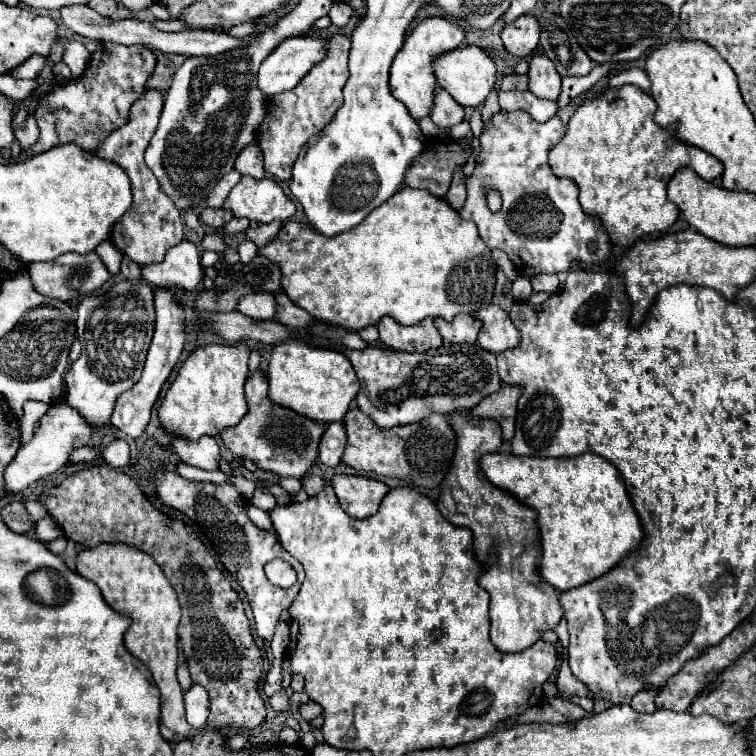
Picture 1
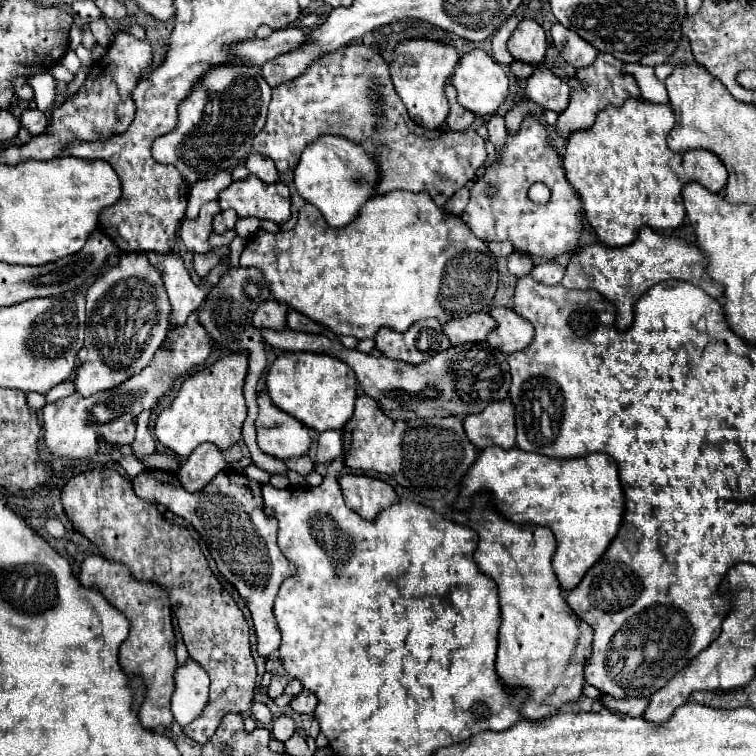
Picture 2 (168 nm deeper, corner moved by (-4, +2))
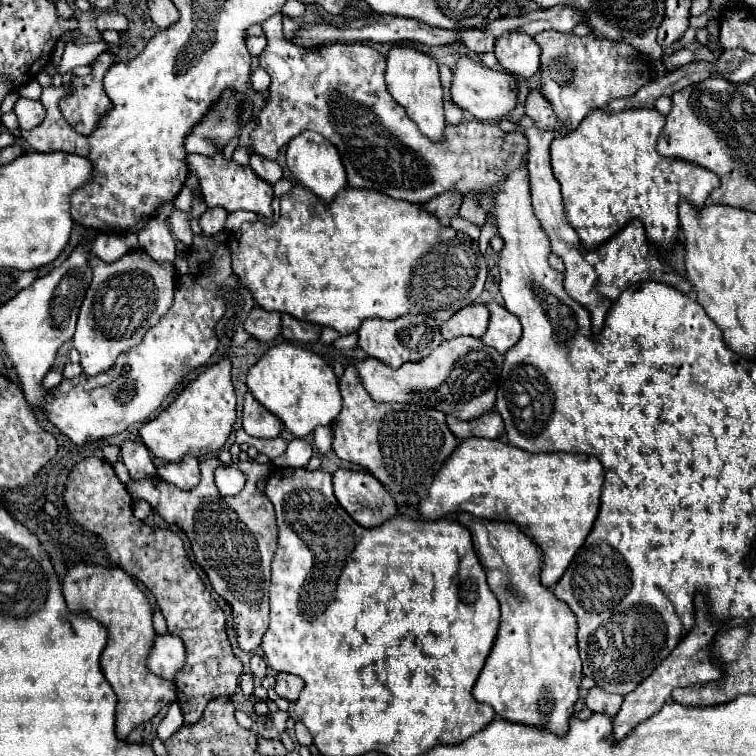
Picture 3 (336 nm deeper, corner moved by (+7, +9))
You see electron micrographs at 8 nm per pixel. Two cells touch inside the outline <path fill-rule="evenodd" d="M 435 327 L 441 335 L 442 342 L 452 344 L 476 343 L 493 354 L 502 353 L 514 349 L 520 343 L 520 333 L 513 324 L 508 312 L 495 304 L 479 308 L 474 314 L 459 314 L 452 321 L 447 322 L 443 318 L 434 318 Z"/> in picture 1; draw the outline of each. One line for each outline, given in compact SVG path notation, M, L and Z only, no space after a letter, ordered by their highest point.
M495 304L479 308L474 317L481 321L482 326L476 344L493 354L514 349L520 343L520 333L513 324L508 312Z
M459 314L452 321L434 318L435 327L441 335L442 342L452 344L476 343L482 323L474 314Z

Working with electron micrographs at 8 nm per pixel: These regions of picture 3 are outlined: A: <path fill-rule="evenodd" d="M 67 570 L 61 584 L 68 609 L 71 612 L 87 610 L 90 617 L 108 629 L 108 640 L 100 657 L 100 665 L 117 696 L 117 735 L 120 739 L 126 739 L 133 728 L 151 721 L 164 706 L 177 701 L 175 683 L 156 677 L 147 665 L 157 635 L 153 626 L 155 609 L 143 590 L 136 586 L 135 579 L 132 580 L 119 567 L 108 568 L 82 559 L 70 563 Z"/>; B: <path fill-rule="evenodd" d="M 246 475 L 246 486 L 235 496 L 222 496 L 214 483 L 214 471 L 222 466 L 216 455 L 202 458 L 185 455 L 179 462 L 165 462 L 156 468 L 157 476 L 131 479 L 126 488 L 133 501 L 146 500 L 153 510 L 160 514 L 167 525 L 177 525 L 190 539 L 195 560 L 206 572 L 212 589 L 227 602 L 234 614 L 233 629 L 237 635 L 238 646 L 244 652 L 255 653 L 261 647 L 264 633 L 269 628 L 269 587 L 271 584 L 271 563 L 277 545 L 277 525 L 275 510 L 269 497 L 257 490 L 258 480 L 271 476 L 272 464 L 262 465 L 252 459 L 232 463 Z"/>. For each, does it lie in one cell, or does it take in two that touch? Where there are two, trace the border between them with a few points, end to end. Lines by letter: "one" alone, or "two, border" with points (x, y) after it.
A: one
B: two, border (200, 458), (200, 480), (190, 489), (179, 489), (157, 476)

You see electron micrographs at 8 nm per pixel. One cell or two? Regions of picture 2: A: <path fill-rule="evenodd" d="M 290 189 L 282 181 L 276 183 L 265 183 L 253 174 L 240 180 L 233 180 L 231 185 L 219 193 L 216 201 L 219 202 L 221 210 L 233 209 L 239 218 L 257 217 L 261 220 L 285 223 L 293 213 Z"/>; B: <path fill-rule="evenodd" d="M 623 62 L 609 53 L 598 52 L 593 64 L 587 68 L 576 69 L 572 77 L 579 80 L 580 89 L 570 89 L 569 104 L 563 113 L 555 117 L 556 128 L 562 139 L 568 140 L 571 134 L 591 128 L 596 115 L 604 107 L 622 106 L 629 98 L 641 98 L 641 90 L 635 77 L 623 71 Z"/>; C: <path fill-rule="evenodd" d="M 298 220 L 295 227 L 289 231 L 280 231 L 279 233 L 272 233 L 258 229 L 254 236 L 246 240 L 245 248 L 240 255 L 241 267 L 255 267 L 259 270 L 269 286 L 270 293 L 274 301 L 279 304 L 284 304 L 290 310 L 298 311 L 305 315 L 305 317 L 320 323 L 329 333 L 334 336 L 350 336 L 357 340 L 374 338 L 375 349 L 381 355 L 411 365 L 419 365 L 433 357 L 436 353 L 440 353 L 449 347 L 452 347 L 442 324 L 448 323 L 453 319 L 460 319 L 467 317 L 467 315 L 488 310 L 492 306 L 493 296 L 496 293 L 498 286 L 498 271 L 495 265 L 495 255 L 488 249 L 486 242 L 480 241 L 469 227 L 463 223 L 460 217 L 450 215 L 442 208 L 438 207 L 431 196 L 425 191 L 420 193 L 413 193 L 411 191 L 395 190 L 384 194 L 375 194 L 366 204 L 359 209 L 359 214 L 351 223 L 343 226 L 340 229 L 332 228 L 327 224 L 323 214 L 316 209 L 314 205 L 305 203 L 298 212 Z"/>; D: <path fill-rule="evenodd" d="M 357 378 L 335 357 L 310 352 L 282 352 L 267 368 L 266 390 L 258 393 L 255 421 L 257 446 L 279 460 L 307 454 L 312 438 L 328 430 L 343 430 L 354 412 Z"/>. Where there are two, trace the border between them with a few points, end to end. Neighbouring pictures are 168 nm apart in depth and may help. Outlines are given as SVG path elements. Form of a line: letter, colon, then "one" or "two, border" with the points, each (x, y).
A: one
B: one
C: two, border (441, 324), (436, 318), (423, 318), (401, 331), (383, 326), (374, 337)
D: two, border (266, 390), (268, 397), (275, 405), (302, 422), (313, 434)

